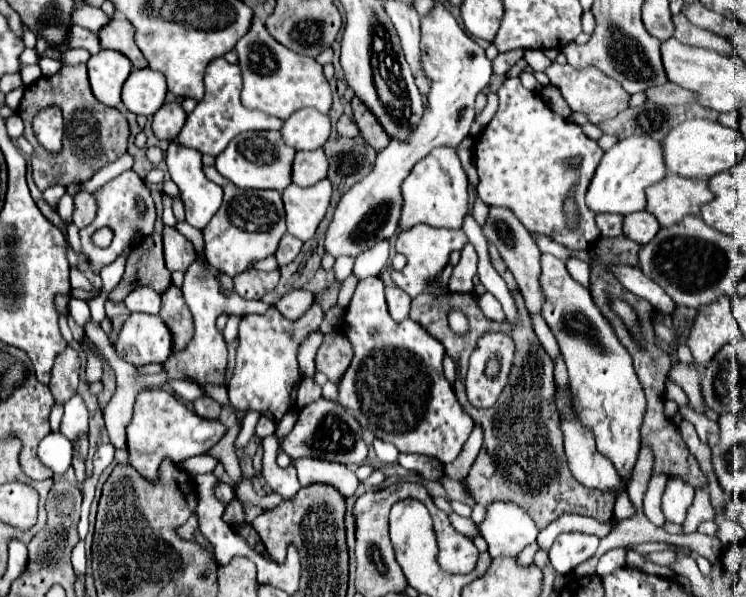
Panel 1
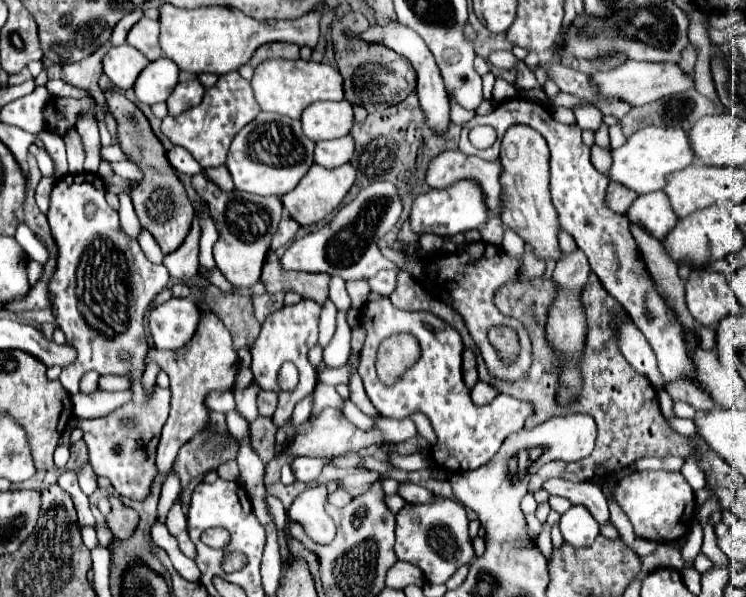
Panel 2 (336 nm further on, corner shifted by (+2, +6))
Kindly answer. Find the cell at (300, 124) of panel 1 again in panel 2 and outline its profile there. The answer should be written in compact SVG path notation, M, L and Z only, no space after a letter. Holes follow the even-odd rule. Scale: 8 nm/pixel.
M346 100L310 104L310 108L302 112L300 122L302 122L302 132L314 142L342 138L350 132L354 124L352 104Z

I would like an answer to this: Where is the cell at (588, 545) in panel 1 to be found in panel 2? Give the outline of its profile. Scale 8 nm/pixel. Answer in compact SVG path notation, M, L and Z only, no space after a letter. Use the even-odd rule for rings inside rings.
M572 506L560 518L560 532L568 544L574 548L592 546L598 536L598 522L590 516L590 512L582 506Z

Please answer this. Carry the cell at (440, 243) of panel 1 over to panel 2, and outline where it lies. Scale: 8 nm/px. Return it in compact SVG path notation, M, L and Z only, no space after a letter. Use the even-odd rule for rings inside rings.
M462 180L444 190L430 190L426 194L420 194L414 200L412 212L410 212L410 228L418 236L422 236L422 234L454 236L460 232L480 228L482 224L486 224L486 220L488 220L488 210L484 204L482 190L472 180Z

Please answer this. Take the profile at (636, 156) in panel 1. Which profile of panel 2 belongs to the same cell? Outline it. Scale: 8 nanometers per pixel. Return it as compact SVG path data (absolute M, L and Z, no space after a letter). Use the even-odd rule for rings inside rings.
M646 126L634 136L626 140L624 146L612 150L612 168L608 170L608 178L624 184L632 192L640 194L650 194L656 190L662 190L666 184L666 176L672 172L678 172L692 164L694 152L690 148L688 136L682 128L658 128L658 126Z

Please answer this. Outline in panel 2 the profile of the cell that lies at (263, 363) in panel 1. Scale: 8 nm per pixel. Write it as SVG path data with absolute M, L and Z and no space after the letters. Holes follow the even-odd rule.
M300 300L294 306L284 306L276 312L272 312L270 316L266 316L260 336L254 342L254 346L250 348L252 352L252 374L254 374L254 382L262 388L262 390L272 390L278 394L278 410L272 416L272 422L276 424L276 428L280 428L292 414L294 406L310 392L314 392L316 388L316 368L310 364L308 360L308 350L318 342L318 318L320 318L320 306L314 304L312 300ZM284 362L294 362L298 372L300 372L300 382L294 390L282 390L278 386L278 372L282 368Z

